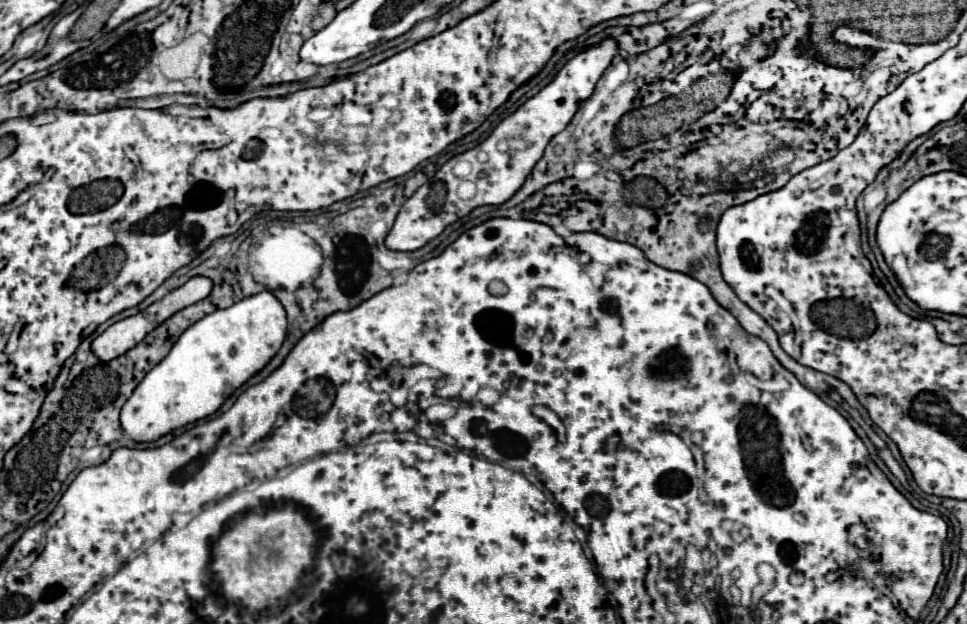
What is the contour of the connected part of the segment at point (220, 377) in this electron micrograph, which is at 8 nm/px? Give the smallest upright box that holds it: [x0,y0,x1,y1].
[120,291,286,441]

